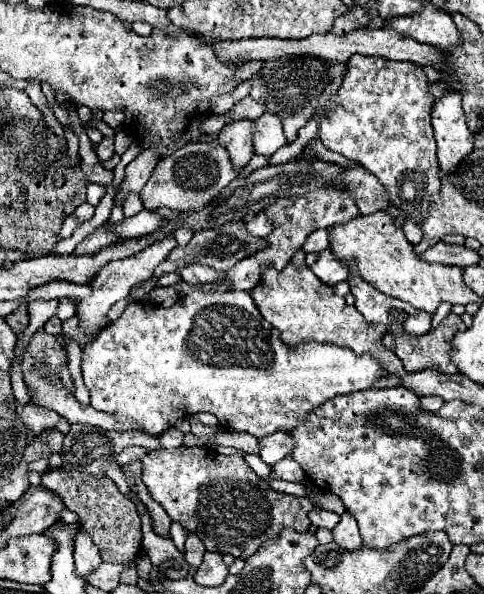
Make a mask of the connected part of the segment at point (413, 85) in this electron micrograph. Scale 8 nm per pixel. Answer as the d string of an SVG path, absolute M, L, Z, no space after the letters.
M351 56L347 62L347 72L335 96L335 106L323 116L319 124L319 138L331 150L347 160L359 162L369 172L373 172L391 196L391 204L405 212L407 218L423 220L427 218L431 196L439 192L439 168L435 154L435 138L431 128L431 106L433 96L429 92L429 80L421 66L411 62L383 60L381 56Z

